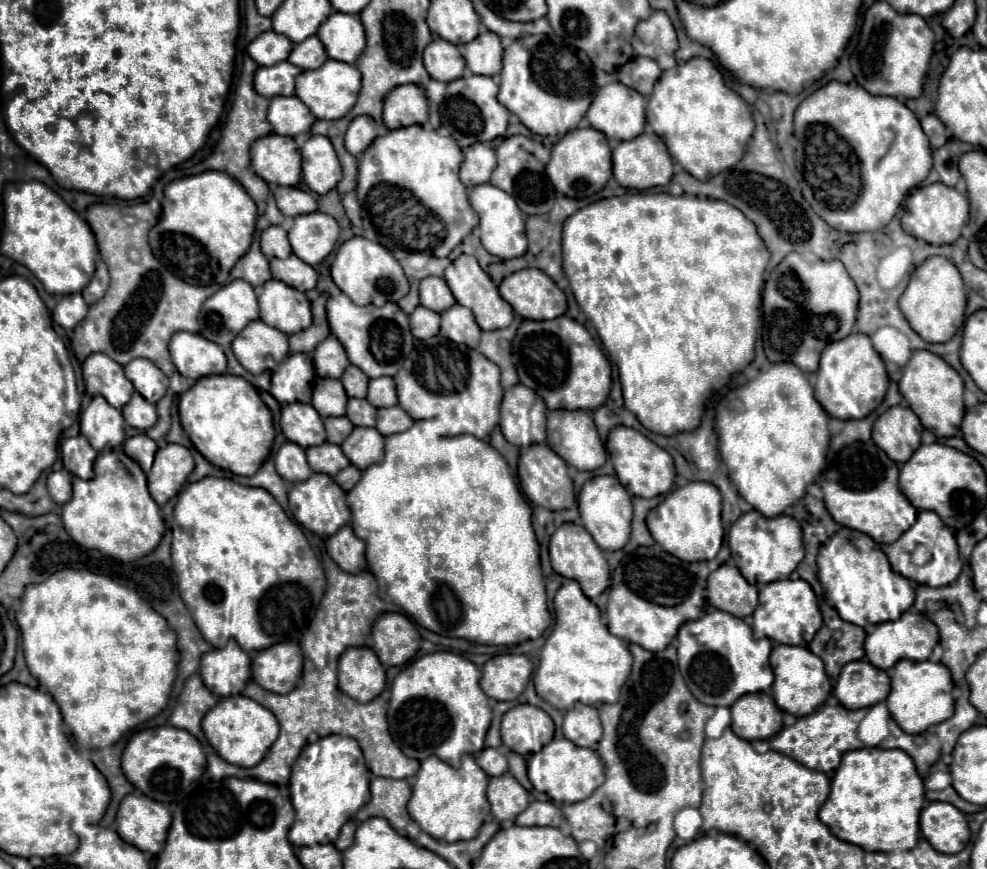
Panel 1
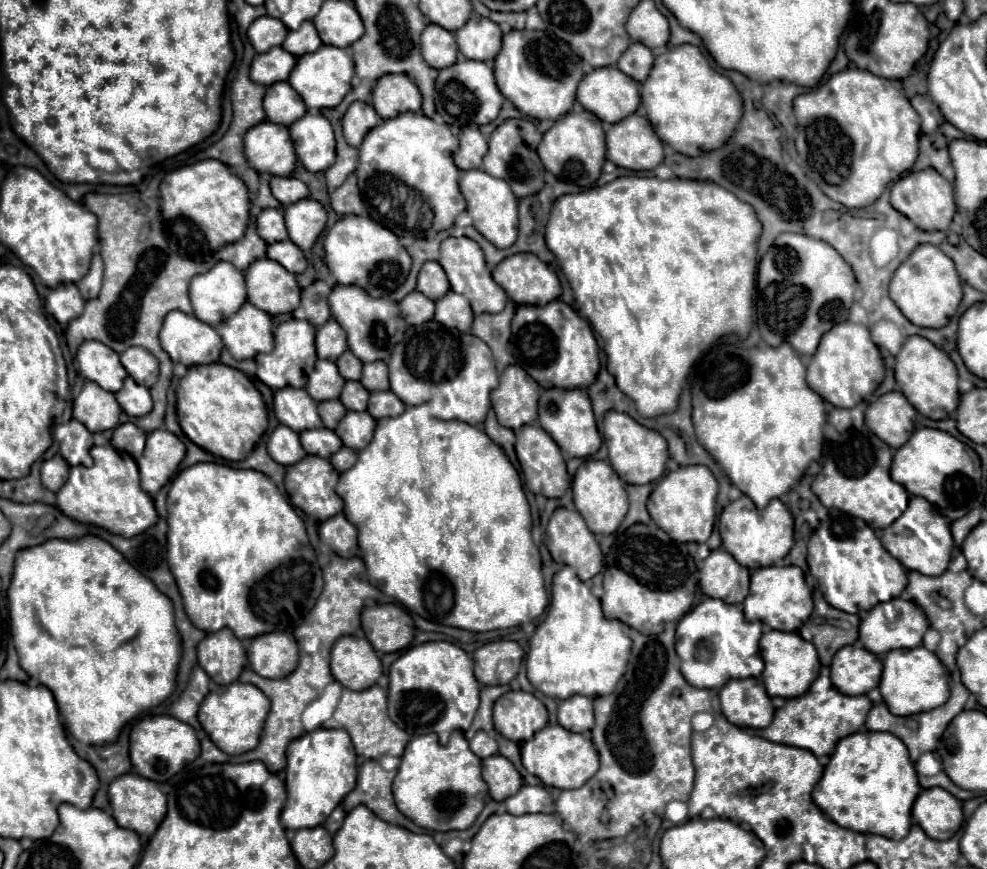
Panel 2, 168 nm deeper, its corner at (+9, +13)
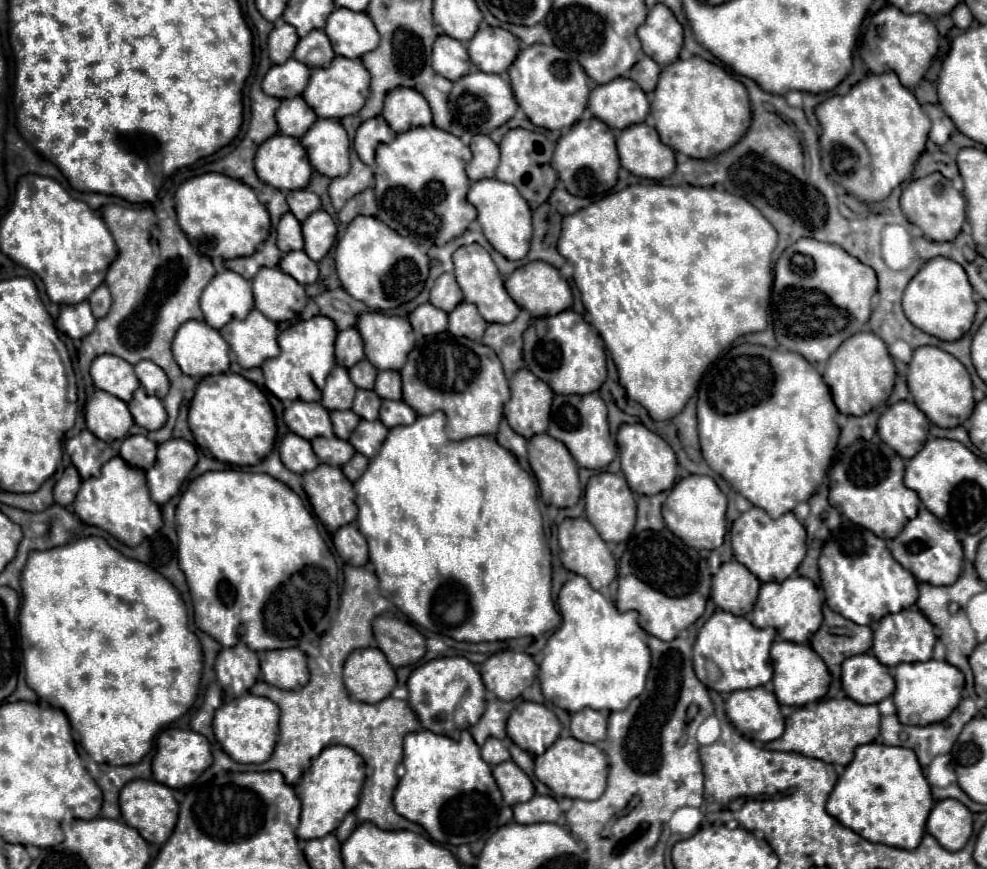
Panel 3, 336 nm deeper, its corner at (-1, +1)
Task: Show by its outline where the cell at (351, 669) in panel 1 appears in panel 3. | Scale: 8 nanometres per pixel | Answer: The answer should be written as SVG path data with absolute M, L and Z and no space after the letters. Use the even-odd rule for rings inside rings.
M378 648L354 650L344 664L344 684L354 700L380 702L396 686L394 668Z

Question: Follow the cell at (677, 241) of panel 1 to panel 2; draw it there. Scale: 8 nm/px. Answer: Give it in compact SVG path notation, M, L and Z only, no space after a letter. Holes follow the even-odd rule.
M620 176L614 182L608 182L604 186L594 186L580 194L566 194L554 202L550 220L546 224L546 244L558 258L562 272L566 274L574 290L578 312L592 324L594 332L604 340L604 352L608 356L608 362L606 362L608 372L616 378L618 388L628 398L634 400L640 416L654 418L660 414L674 412L678 408L678 396L682 392L682 384L690 368L698 360L698 356L726 334L738 334L742 338L748 336L752 326L752 292L756 288L756 270L758 270L756 250L758 250L760 232L762 232L762 224L756 218L754 208L748 202L738 200L732 192L712 182L696 182L696 180L680 178L660 180L660 178L646 178L646 176Z

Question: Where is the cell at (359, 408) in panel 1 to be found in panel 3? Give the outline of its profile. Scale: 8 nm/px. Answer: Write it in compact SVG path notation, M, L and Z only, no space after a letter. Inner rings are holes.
M358 390L352 410L364 420L378 420L380 404L382 404L382 400L376 396L376 392L372 392L372 390Z

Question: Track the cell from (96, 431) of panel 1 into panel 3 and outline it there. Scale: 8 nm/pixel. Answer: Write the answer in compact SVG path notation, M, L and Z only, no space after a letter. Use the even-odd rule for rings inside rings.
M96 390L86 404L86 428L100 440L126 438L132 424L134 420L126 402L104 390Z

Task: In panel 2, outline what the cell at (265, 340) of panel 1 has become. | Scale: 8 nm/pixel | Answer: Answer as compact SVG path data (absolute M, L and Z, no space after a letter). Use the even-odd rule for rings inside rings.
M250 302L230 318L222 320L216 328L224 346L236 360L254 358L258 352L270 352L270 348L274 348L274 326L270 314L254 308Z

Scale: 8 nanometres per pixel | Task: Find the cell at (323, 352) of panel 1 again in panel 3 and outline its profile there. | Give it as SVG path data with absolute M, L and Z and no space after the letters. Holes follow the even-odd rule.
M348 328L338 332L336 336L336 364L344 368L352 368L352 364L364 358L364 344L356 328Z

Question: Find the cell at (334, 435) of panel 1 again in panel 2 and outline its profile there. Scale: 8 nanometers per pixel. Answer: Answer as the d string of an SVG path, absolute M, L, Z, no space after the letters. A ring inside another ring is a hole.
M328 400L328 402L318 404L318 414L320 414L324 426L330 430L334 430L338 426L338 422L346 416L346 412L348 410L344 408L344 404L340 400Z

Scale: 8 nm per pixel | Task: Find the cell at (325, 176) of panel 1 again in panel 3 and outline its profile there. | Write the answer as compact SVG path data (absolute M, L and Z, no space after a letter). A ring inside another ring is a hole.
M322 120L300 138L310 164L328 178L346 176L350 170L350 140L340 120Z

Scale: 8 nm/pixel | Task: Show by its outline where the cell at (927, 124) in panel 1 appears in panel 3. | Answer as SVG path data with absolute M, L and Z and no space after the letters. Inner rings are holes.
M924 104L922 106L924 112L928 114L930 122L932 122L932 130L930 130L930 140L934 144L946 144L946 140L950 138L952 130L954 130L954 124L952 120L944 114L944 110L938 106L938 104Z

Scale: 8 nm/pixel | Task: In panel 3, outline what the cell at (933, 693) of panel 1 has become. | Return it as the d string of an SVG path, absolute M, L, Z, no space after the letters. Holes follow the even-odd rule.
M928 660L928 662L908 662L891 667L890 674L894 678L895 690L892 694L896 707L898 720L902 724L934 724L946 720L952 710L958 706L964 688L964 676L958 668L948 662Z

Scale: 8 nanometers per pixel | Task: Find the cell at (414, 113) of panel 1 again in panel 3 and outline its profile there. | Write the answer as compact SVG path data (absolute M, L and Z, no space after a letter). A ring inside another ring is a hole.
M394 88L384 100L384 120L394 132L432 124L432 112L424 96L414 88Z

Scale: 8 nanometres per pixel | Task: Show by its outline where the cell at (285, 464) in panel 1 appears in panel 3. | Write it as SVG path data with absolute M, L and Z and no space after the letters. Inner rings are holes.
M288 432L282 438L282 442L280 442L280 458L282 458L282 464L294 474L310 472L312 468L316 468L320 464L320 460L312 452L310 442L296 436L294 432Z

